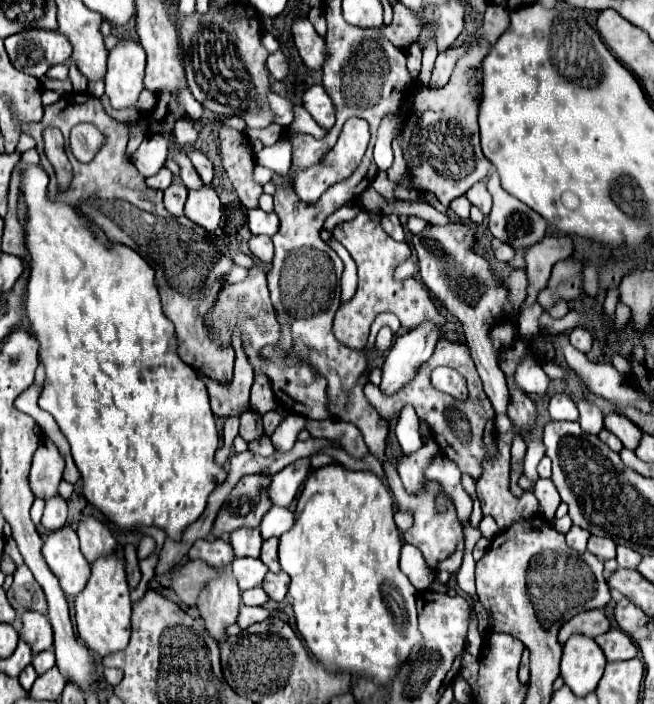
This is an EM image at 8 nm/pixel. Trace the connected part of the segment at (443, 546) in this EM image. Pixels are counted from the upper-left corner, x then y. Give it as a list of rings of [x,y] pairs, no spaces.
[[[384,462],[384,472],[386,472],[388,486],[390,486],[390,490],[392,490],[394,498],[396,498],[398,509],[414,513],[414,526],[412,526],[412,530],[402,534],[404,542],[414,544],[424,554],[428,566],[434,572],[440,572],[440,570],[458,572],[458,568],[462,564],[462,554],[464,554],[464,534],[462,534],[460,520],[456,518],[456,508],[452,508],[452,512],[444,512],[444,514],[438,514],[434,510],[434,498],[437,498],[438,494],[442,491],[440,483],[435,480],[426,479],[424,481],[424,490],[419,495],[408,496],[404,492],[404,486],[400,484],[400,476],[398,476],[396,468]]]

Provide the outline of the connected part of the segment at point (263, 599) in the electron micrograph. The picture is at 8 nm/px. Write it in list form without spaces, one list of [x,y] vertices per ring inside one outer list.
[[[258,586],[258,588],[254,588],[254,590],[244,590],[244,592],[242,592],[242,602],[244,602],[246,606],[264,606],[264,604],[268,602],[268,596],[266,596],[266,592]]]

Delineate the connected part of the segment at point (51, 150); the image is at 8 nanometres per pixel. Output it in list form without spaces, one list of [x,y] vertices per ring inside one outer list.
[[[46,128],[44,130],[44,146],[46,146],[46,156],[52,162],[58,182],[60,182],[60,190],[68,188],[68,182],[72,178],[72,168],[70,162],[66,158],[64,152],[64,138],[62,132],[58,128]]]

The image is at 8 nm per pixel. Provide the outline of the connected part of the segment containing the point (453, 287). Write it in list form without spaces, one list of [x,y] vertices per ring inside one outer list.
[[[464,224],[448,226],[428,226],[422,234],[414,236],[414,250],[418,256],[420,276],[424,286],[446,306],[450,314],[454,314],[466,336],[466,344],[470,348],[476,370],[484,382],[484,392],[490,398],[496,412],[506,412],[508,404],[508,388],[504,374],[498,368],[496,354],[492,350],[492,340],[488,330],[496,324],[496,320],[504,314],[502,302],[506,300],[506,288],[492,274],[490,262],[476,252],[472,252],[470,244],[474,242],[474,232]]]

